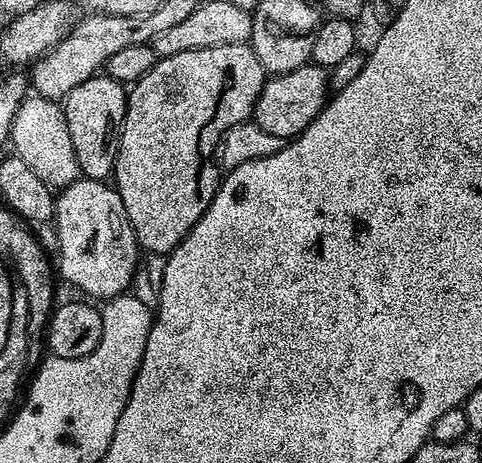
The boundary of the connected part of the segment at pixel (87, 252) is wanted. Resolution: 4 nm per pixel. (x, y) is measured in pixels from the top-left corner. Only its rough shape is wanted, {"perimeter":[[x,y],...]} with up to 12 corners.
{"perimeter":[[117,188],[57,193],[57,275],[106,302],[140,245]]}

